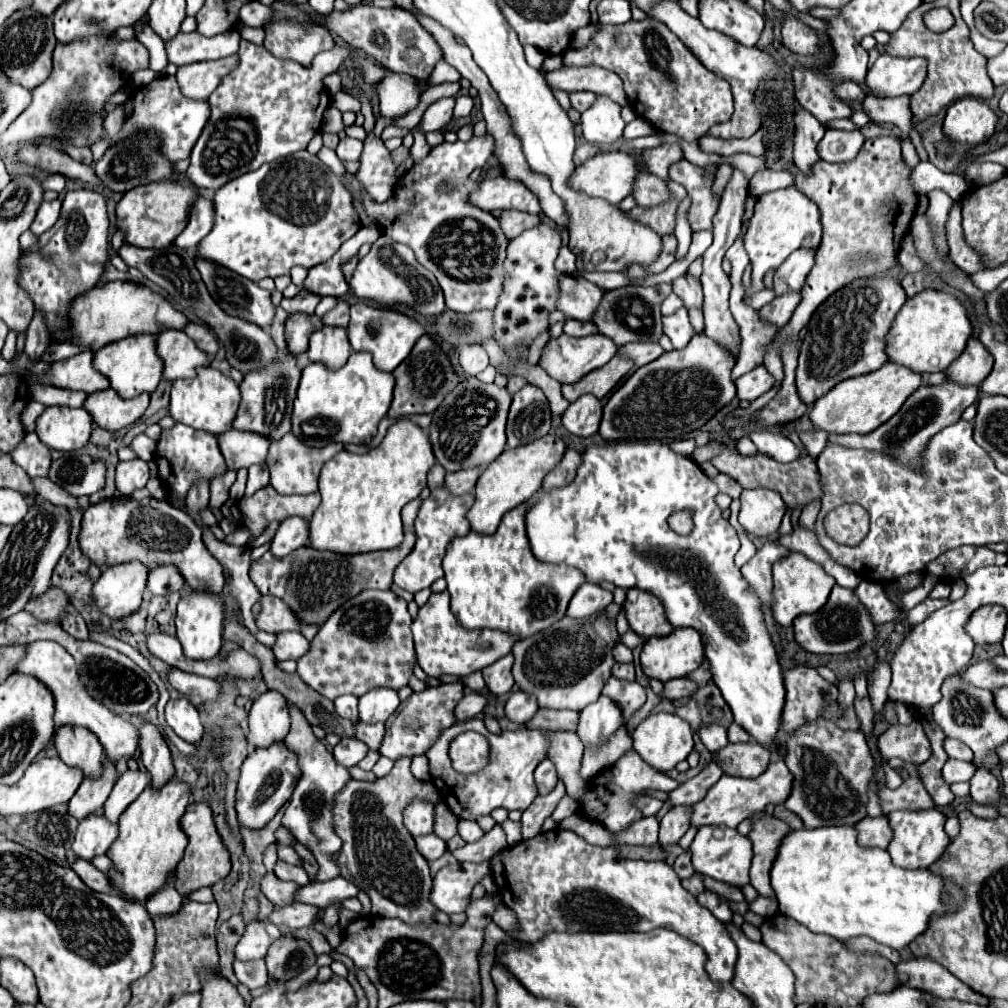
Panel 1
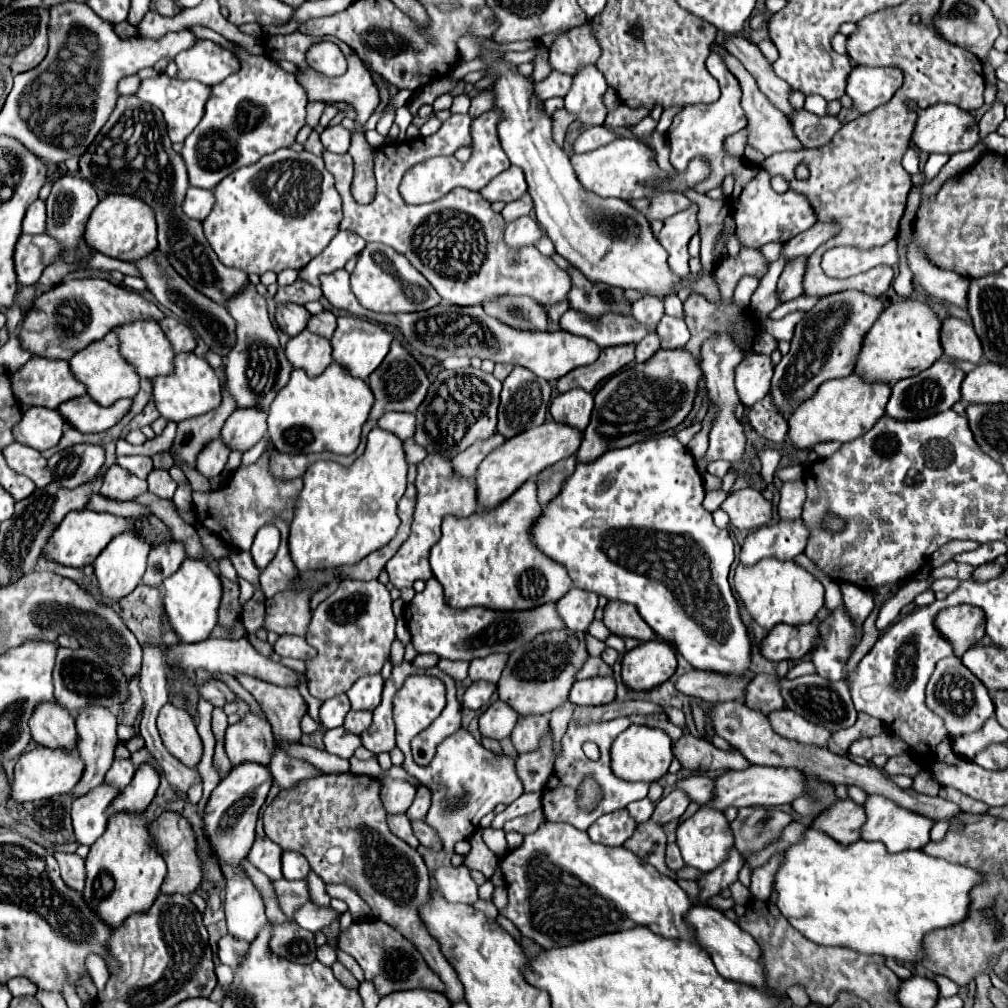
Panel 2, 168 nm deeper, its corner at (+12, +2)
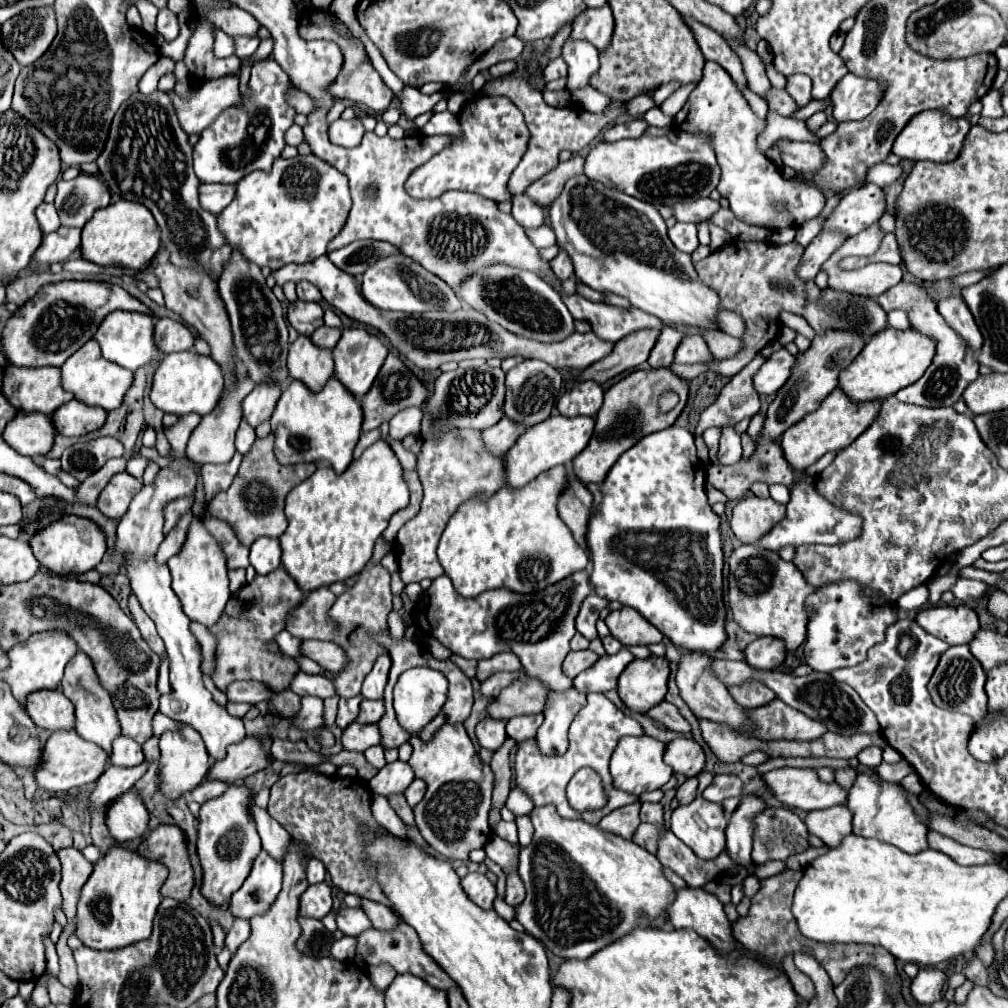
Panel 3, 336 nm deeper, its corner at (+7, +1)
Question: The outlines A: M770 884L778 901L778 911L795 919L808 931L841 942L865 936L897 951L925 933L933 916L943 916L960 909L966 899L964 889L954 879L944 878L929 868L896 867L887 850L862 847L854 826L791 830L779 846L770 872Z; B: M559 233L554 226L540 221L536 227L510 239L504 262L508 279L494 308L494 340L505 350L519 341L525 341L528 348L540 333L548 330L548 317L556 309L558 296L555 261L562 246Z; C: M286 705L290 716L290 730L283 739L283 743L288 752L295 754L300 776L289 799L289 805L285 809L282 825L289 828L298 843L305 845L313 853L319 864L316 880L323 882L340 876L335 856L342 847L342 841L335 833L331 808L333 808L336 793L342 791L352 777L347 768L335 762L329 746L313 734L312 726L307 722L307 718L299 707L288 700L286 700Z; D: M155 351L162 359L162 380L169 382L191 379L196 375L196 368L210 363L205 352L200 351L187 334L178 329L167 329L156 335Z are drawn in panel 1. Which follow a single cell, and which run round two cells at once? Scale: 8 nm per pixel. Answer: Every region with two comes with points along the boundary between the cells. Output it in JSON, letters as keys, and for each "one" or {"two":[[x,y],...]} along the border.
{"A":"one","B":"one","C":"one","D":"one"}

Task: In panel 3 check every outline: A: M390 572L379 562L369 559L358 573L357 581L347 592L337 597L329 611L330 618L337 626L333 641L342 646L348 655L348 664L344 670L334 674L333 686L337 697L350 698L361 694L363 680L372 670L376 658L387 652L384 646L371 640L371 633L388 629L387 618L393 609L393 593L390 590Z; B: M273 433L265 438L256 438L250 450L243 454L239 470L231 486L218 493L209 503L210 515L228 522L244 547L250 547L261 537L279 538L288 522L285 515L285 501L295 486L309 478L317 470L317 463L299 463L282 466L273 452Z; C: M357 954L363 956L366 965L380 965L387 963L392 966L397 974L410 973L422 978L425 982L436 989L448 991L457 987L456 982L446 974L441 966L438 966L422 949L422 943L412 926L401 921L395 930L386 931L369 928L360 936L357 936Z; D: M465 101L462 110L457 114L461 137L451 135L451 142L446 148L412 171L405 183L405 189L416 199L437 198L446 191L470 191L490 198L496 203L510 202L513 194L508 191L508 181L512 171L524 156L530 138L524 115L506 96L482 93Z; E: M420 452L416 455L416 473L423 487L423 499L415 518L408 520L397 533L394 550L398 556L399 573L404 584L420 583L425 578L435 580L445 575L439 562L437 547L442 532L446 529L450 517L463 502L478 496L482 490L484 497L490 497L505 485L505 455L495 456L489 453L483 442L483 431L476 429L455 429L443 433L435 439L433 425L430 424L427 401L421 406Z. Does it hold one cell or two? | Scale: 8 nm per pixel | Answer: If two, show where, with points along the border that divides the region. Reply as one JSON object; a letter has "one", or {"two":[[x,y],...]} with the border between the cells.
{"A":"one","B":"one","C":"one","D":"one","E":"one"}

